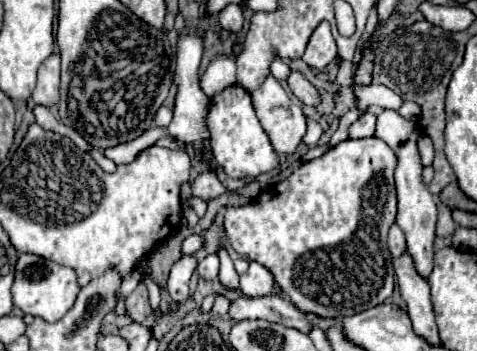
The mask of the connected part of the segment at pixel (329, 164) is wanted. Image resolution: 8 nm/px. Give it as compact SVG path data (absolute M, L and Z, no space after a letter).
M368 137L368 139L346 139L342 143L338 143L336 147L332 147L328 153L324 153L322 157L304 163L302 167L298 167L288 181L284 181L282 185L274 185L270 189L266 189L264 193L260 193L254 201L250 201L248 205L242 207L228 207L226 215L224 215L224 227L226 227L226 235L230 245L244 257L248 257L250 261L258 261L264 267L270 269L270 273L274 275L276 283L280 285L282 293L290 297L290 301L306 311L306 313L316 313L316 317L328 317L328 319L336 319L336 317L350 317L356 315L360 311L366 311L370 307L376 307L380 303L384 303L392 291L394 291L394 269L392 269L392 255L388 251L388 243L386 243L386 235L390 225L396 219L396 189L394 189L394 167L396 167L396 155L394 151L380 141L378 137Z

